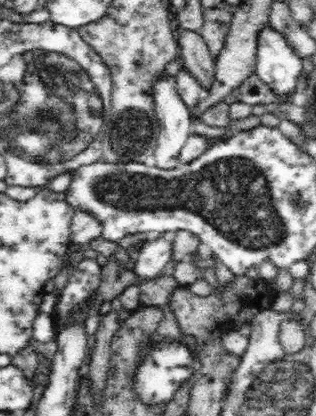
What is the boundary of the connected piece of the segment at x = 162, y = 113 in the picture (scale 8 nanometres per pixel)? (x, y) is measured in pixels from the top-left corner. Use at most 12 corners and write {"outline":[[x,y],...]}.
{"outline":[[177,79],[154,83],[155,165],[174,169],[192,133]]}

